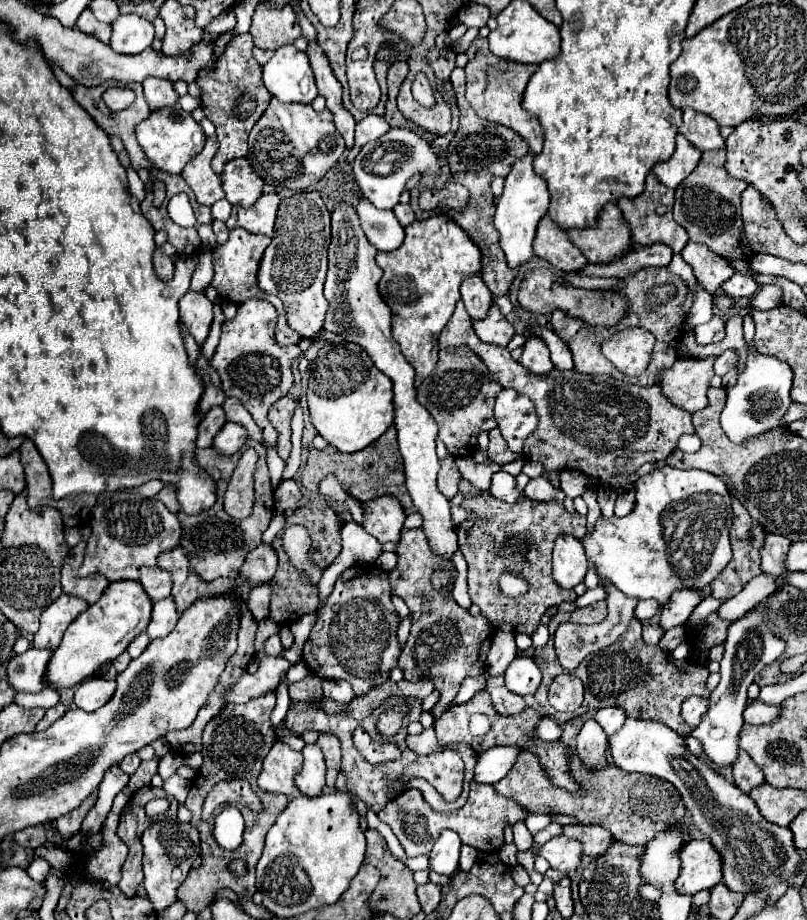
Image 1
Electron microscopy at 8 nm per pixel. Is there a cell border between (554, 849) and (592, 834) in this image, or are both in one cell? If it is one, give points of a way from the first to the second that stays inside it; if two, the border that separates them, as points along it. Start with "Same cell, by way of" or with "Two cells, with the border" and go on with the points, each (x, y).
Two cells, with the border (564, 834), (566, 837), (580, 841), (583, 847), (583, 855)

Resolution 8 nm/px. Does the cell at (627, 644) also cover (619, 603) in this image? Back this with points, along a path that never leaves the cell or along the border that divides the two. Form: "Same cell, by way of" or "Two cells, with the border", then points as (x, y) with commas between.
Two cells, with the border (574, 672), (585, 658), (612, 646), (612, 643), (615, 643), (628, 630), (631, 622), (637, 618)

